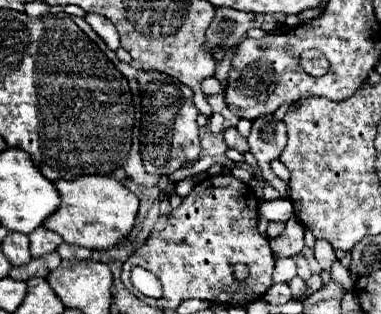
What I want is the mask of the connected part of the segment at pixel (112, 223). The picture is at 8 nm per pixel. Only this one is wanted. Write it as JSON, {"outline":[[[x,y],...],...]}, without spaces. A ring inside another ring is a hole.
{"outline":[[[85,176],[79,180],[55,182],[55,188],[63,196],[63,202],[55,214],[43,224],[57,232],[67,244],[83,246],[89,250],[109,250],[121,244],[133,230],[139,198],[127,190],[113,176]]]}

